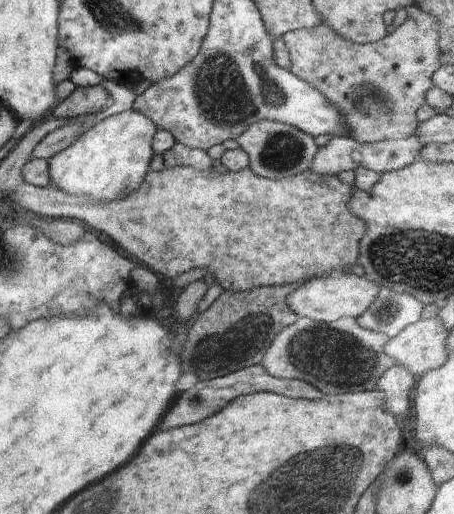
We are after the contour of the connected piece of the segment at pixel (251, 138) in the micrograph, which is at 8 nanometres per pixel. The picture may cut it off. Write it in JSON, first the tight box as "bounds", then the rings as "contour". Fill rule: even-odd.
{"bounds":[236,121,319,180],"contour":[[[258,121],[245,134],[239,135],[236,141],[249,156],[250,169],[255,172],[255,175],[267,179],[281,180],[302,174],[313,165],[319,150],[314,136],[278,121]]]}

